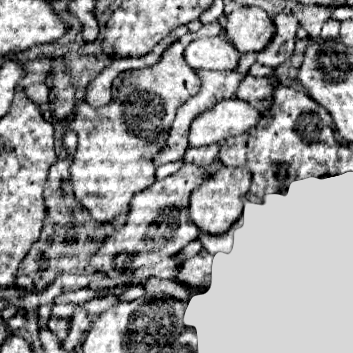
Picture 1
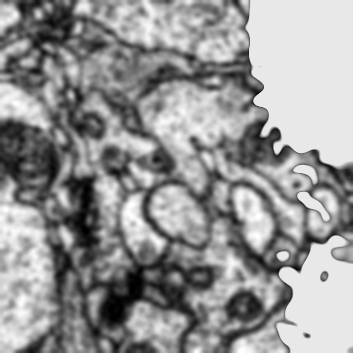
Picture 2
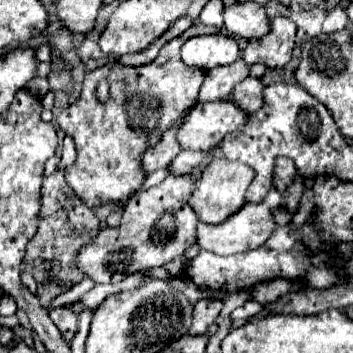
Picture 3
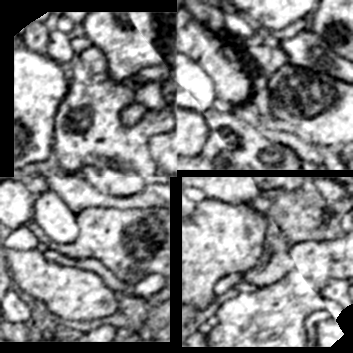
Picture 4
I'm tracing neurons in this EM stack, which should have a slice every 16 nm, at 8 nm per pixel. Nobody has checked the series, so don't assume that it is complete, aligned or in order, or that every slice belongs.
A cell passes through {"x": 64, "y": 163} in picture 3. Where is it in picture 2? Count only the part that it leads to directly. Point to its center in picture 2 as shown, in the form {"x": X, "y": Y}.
{"x": 214, "y": 80}

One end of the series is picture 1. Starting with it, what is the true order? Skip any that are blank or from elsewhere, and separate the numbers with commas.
1, 2, 4, 3

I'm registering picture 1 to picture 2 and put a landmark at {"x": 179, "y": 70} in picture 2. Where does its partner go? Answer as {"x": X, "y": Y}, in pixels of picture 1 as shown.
{"x": 62, "y": 177}

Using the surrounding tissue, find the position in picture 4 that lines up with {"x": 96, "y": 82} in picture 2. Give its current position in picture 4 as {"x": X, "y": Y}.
{"x": 300, "y": 192}

